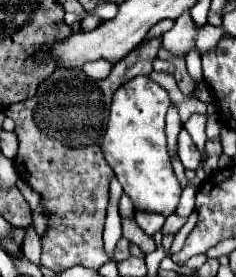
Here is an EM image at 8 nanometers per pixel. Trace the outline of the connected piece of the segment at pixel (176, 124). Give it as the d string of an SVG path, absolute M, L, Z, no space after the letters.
M170 106L168 114L166 114L166 136L168 136L168 154L172 158L178 156L178 148L176 148L176 136L182 130L182 122L178 116L178 110L174 106Z

